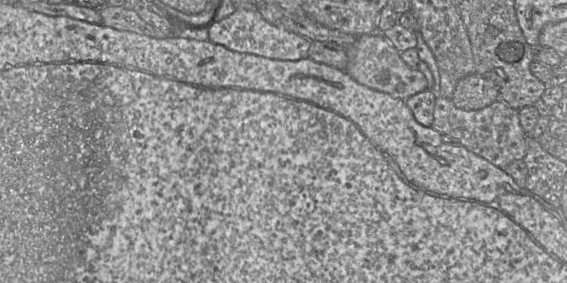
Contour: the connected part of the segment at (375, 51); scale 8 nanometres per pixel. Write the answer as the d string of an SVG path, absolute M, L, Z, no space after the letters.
M380 32L358 36L346 52L348 63L345 71L366 87L402 100L428 89L425 76L418 69L409 67L400 52Z

